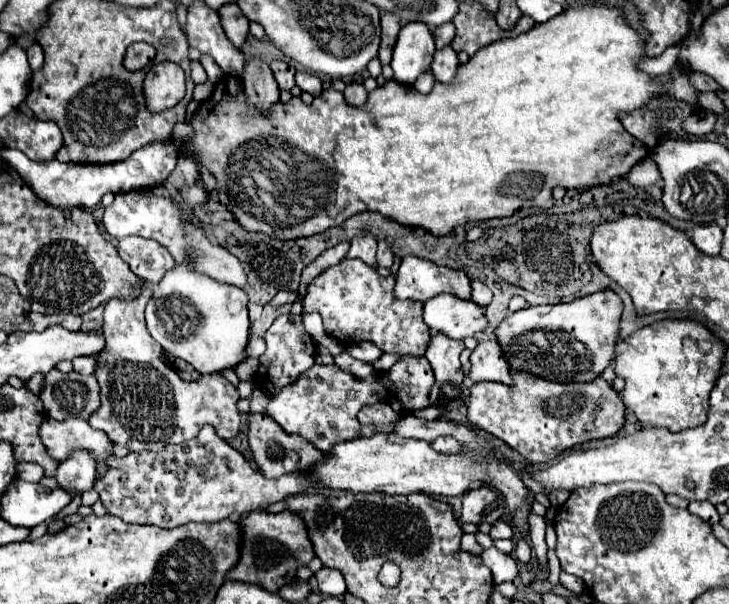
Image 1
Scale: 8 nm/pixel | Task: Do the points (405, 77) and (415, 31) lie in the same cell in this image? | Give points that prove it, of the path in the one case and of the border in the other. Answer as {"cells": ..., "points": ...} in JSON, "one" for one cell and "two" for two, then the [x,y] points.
{"cells":"one","points":[[400,70],[407,35]]}

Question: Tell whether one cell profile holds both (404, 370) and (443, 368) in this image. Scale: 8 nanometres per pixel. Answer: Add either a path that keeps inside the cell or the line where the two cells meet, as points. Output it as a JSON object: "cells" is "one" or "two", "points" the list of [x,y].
{"cells":"two","points":[[425,356],[435,374],[435,382],[429,395],[431,405]]}

